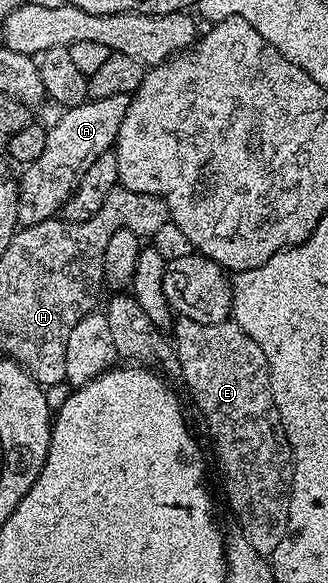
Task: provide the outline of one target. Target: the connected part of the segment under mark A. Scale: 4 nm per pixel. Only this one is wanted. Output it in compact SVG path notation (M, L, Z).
M121 90L97 95L85 100L83 104L65 108L59 113L61 116L57 118L56 125L47 129L48 137L42 154L18 176L18 218L21 225L46 222L63 209L82 173L115 145L129 103L129 93Z

